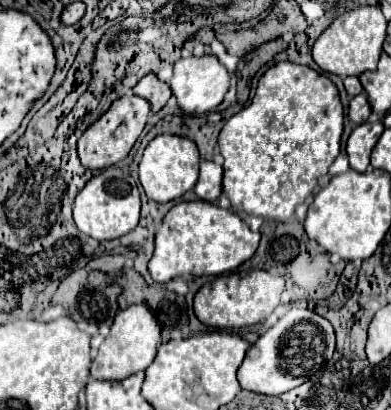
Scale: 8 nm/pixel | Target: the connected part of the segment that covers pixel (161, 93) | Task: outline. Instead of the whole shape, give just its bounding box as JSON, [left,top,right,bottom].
[133,75,171,113]

